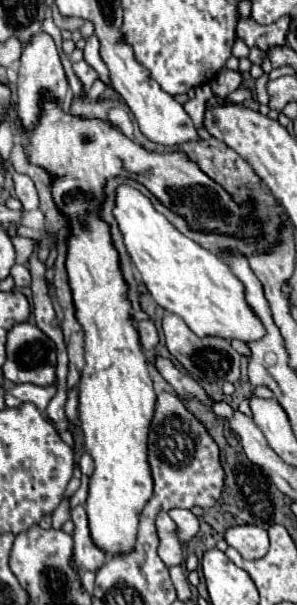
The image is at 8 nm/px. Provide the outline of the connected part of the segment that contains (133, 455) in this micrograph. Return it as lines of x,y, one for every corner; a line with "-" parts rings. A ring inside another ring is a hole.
44,96
40,100
40,116
36,126
20,128
18,132
26,138
24,150
28,160
46,170
50,176
50,192
56,208
64,216
68,224
68,238
66,238
66,274
68,284
72,290
72,300
76,308
76,320
84,332
84,358
86,364
80,374
80,394
78,394
78,420
84,436
84,450
94,460
94,474
90,476
90,494
86,500
86,512
90,522
90,534
98,548
104,552
128,552
136,540
138,518
144,504
152,496
152,476
148,468
148,424
152,420
156,392
152,388
152,378
148,370
146,356
142,352
140,334
136,330
134,318
130,314
132,304
128,300
128,284
122,276
120,256
114,246
110,224
100,216
102,204
106,200
104,188
110,178
134,178
142,186
146,186
156,200
170,208
176,216
184,218
188,228
194,232
214,232
222,236
234,236
238,240
248,238
262,238
262,220
256,218
256,200
248,200
238,204
232,194
228,194
216,180
200,170
200,166
182,150
158,154
146,150
142,144
124,136
118,128
106,124
100,118
80,118
70,114
62,108
62,104
52,98

